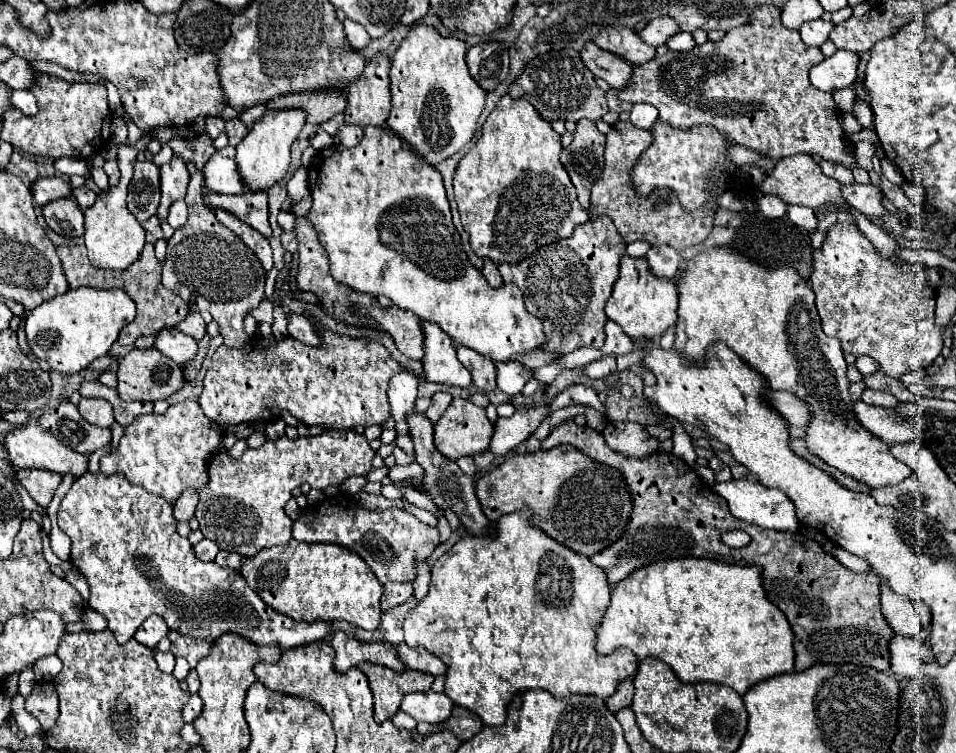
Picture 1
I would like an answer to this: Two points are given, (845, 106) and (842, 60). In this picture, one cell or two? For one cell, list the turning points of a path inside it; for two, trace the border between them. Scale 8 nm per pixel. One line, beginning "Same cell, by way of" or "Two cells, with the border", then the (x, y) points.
Two cells, with the border (833, 93), (835, 91), (850, 87)

